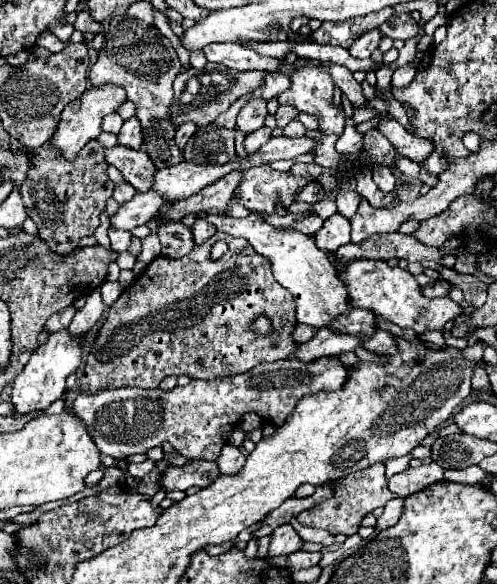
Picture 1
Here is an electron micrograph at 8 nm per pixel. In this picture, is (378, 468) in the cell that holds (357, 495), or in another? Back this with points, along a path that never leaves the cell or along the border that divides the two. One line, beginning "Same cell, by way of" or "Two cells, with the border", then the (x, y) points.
Same cell, by way of (359, 491), (374, 484)

